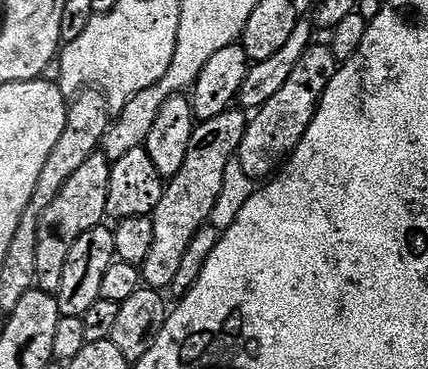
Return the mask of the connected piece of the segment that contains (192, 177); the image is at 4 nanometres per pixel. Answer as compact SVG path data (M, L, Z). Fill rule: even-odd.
M193 150L187 155L187 164L168 189L164 191L162 200L155 206L151 217L155 228L155 240L151 244L151 252L147 260L139 268L139 274L145 277L144 285L148 289L165 292L165 289L177 278L185 257L189 254L189 245L197 234L201 222L214 213L224 182L224 167L213 166L208 171L200 170L202 158ZM185 188L193 188L193 192L185 192Z

